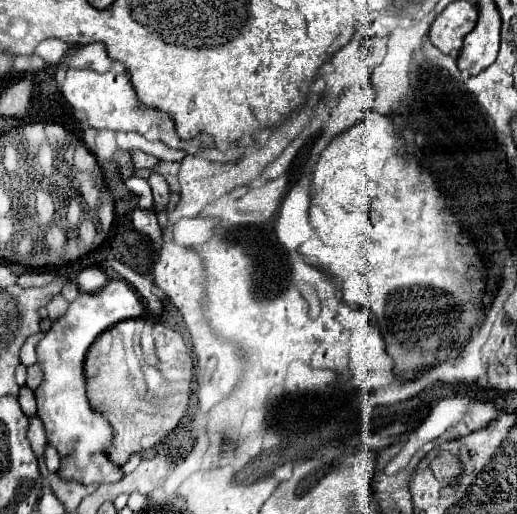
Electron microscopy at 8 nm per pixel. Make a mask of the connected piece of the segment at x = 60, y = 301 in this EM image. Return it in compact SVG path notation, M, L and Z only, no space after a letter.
M56 294L56 298L46 304L46 310L48 310L48 318L54 322L60 316L64 316L64 312L68 310L68 300L64 300L64 296Z

